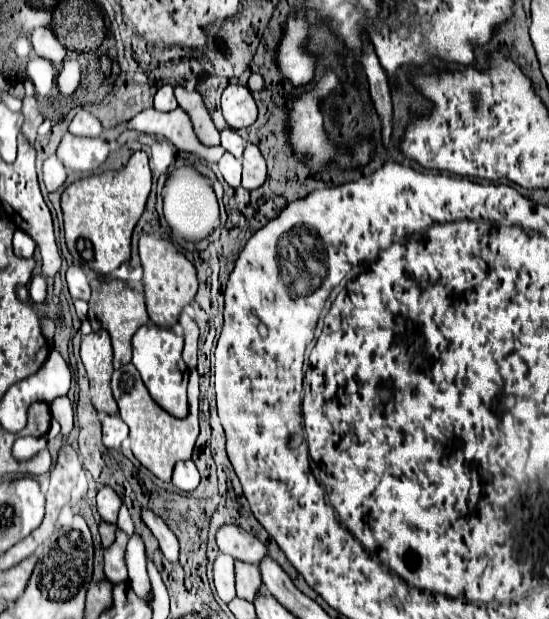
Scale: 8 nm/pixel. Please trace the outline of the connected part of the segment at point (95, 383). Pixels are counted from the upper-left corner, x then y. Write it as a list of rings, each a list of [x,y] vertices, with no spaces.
[[[106,330],[90,332],[84,336],[80,346],[80,358],[88,372],[92,404],[98,412],[118,414],[118,406],[114,404],[110,392],[110,376],[112,376],[112,344]]]

